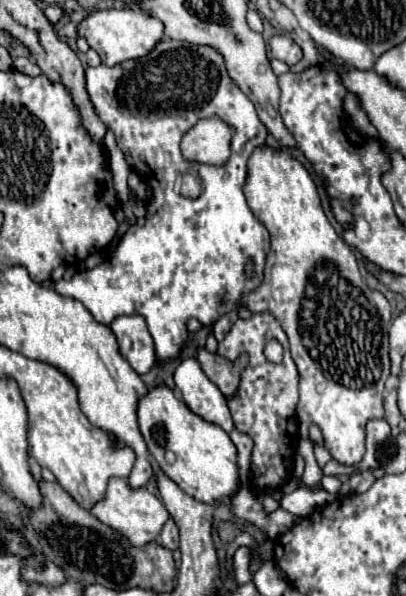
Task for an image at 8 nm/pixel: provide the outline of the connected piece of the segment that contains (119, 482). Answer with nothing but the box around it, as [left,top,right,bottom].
[92,479,170,547]

